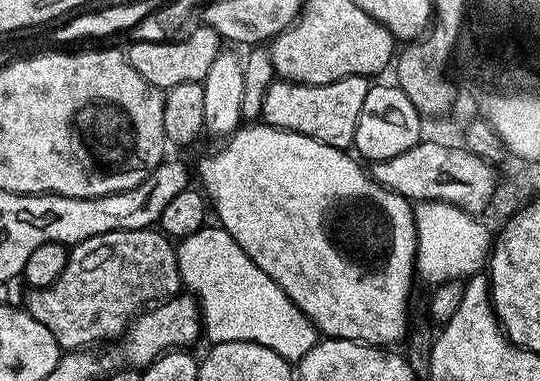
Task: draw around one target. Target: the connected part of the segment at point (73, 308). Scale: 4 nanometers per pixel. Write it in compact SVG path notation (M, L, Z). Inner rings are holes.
M141 228L109 232L73 245L66 257L64 270L60 278L56 278L56 282L46 288L27 291L24 311L36 318L40 326L48 326L52 338L56 338L59 349L86 350L103 342L117 341L139 313L149 309L155 302L163 302L179 295L182 287L175 245L161 231Z

